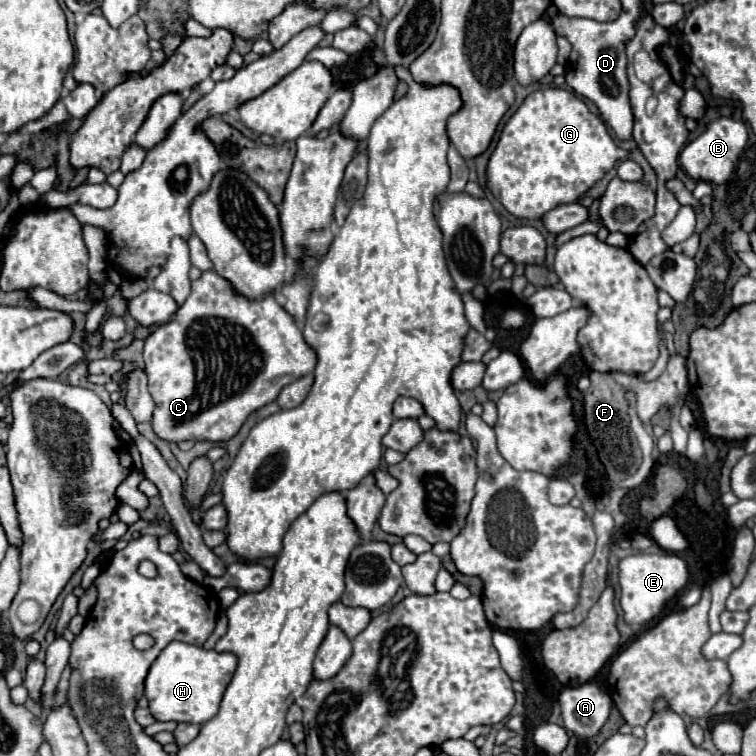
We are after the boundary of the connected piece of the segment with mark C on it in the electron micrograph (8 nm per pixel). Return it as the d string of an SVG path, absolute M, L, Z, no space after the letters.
M204 271L200 279L192 281L192 293L176 311L174 321L160 325L144 341L144 361L148 389L156 403L152 427L158 437L172 443L186 439L228 441L240 431L250 413L272 403L292 381L312 373L316 367L316 353L304 341L294 317L276 303L274 295L262 301L248 301L216 271Z

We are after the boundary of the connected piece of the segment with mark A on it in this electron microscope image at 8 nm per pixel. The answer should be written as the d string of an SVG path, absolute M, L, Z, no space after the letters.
M596 683L568 687L558 695L562 721L568 731L580 737L594 737L606 723L612 699Z

